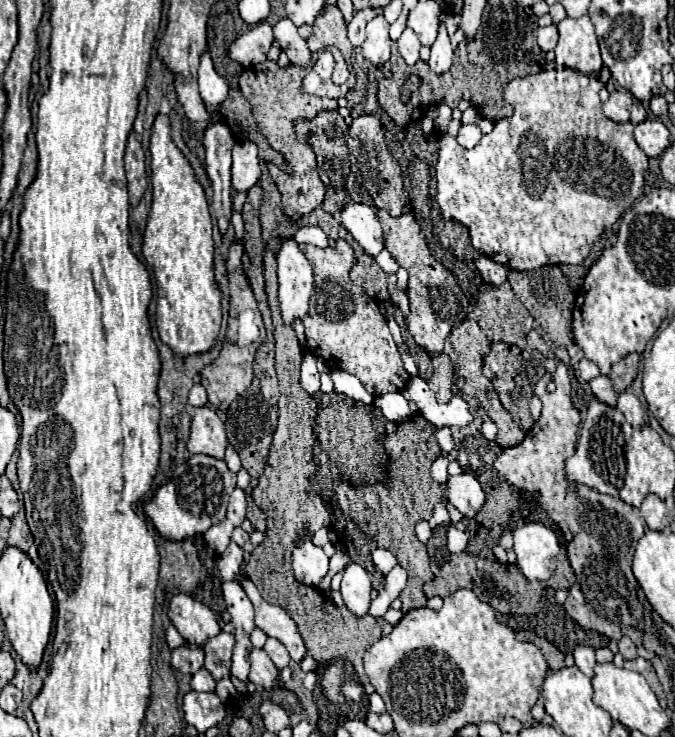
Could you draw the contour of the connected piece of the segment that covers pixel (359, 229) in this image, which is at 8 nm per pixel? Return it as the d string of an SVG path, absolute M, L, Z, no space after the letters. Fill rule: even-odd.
M346 204L338 214L338 220L366 250L366 254L378 256L378 252L384 248L384 234L374 206Z

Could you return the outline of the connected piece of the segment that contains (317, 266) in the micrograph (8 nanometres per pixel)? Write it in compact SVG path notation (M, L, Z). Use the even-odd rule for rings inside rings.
M338 238L334 246L318 248L312 244L300 244L300 250L308 256L314 268L314 294L310 298L308 316L304 318L308 350L314 356L324 358L330 368L354 374L372 396L402 392L410 374L404 370L398 348L376 302L348 278L356 264L350 244L344 238Z

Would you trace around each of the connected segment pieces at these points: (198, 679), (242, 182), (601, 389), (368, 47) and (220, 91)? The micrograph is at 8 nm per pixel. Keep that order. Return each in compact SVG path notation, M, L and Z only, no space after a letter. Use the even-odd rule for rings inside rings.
M202 668L200 672L196 672L196 674L192 676L190 686L192 686L192 690L196 690L196 692L214 692L216 682L214 682L214 678Z
M236 142L232 148L232 186L250 190L260 180L260 160L254 142Z
M598 376L598 378L590 380L590 388L592 388L592 392L594 392L594 396L596 396L598 400L602 400L604 404L616 406L616 396L618 396L618 394L614 392L612 380L610 380L608 376Z
M376 16L366 26L366 42L362 44L362 54L366 60L370 60L374 66L382 66L390 58L392 40L388 36L390 24L384 16Z
M206 52L200 62L198 70L198 84L200 84L200 96L208 110L220 110L222 100L228 96L228 84L222 76L216 74L210 54Z

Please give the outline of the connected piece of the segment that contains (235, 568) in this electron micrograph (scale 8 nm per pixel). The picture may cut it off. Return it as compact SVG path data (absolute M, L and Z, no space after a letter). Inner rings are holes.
M230 542L226 552L218 558L218 572L220 572L220 582L238 582L240 584L240 564L246 558L246 552L242 546L236 542Z

